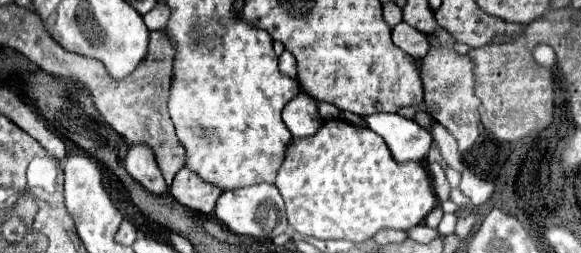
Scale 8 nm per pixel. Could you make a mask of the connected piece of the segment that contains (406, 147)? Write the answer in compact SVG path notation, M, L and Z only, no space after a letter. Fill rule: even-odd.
M370 114L362 116L362 120L370 130L374 130L386 140L392 156L398 162L422 162L426 158L428 148L432 144L432 136L414 120L402 118L400 114Z

